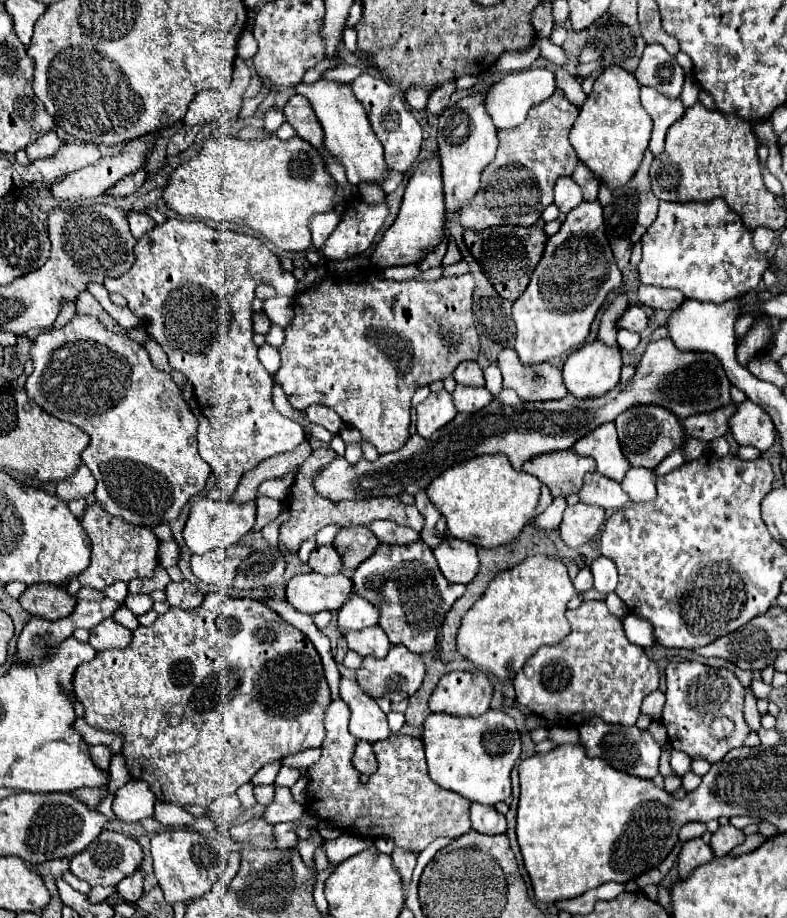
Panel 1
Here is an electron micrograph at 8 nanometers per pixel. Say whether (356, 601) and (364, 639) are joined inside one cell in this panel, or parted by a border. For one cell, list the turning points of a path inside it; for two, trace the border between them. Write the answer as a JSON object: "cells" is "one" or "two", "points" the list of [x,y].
{"cells":"two","points":[[345,637],[345,634],[348,631],[358,632],[359,630],[363,630],[363,628],[378,625]]}

